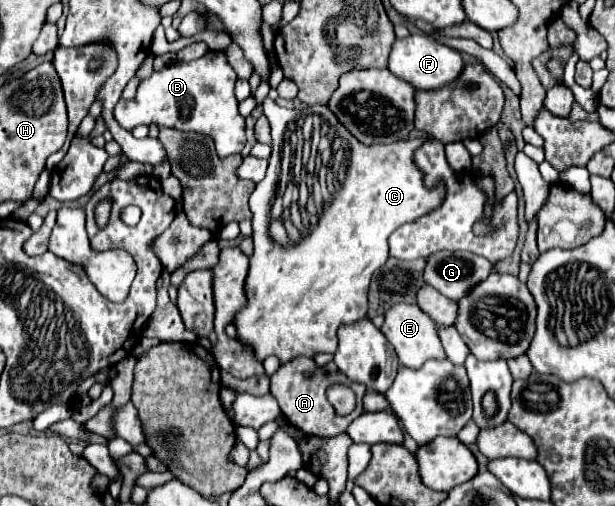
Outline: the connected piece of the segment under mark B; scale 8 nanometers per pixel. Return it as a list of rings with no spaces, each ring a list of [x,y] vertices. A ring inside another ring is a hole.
[[[208,51],[196,61],[174,61],[162,71],[154,71],[138,85],[134,99],[120,99],[114,107],[114,117],[120,127],[131,131],[140,123],[170,125],[182,131],[200,131],[212,135],[220,157],[240,153],[246,143],[244,117],[238,113],[234,97],[236,73],[226,61],[224,51]]]

